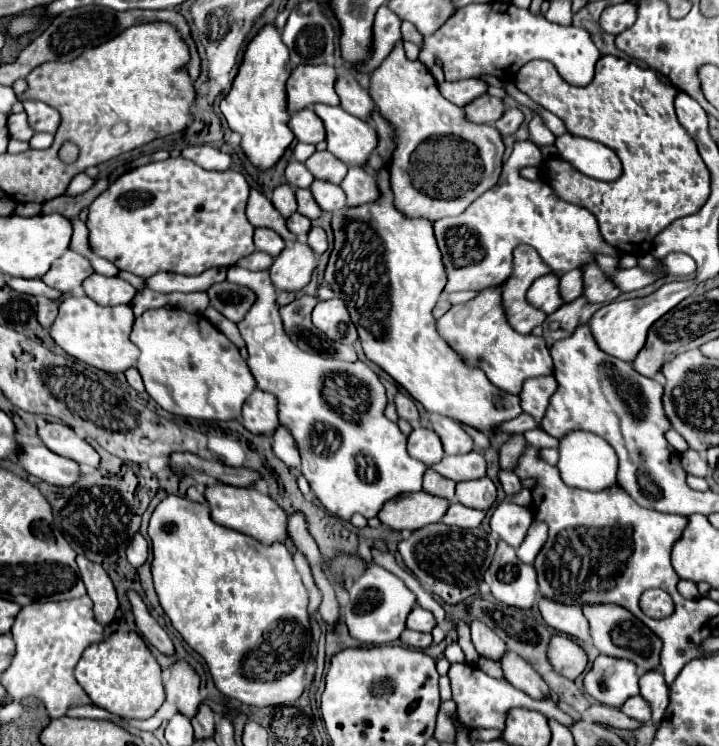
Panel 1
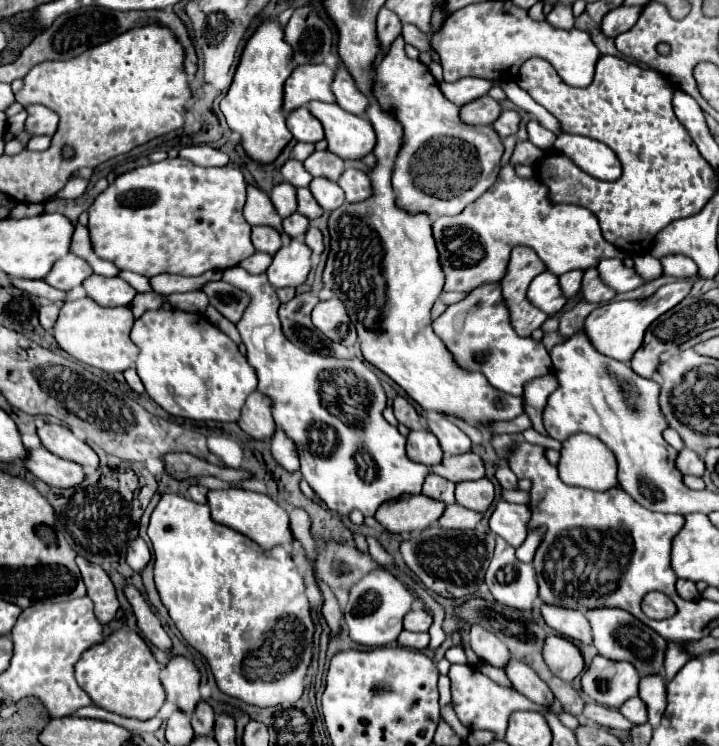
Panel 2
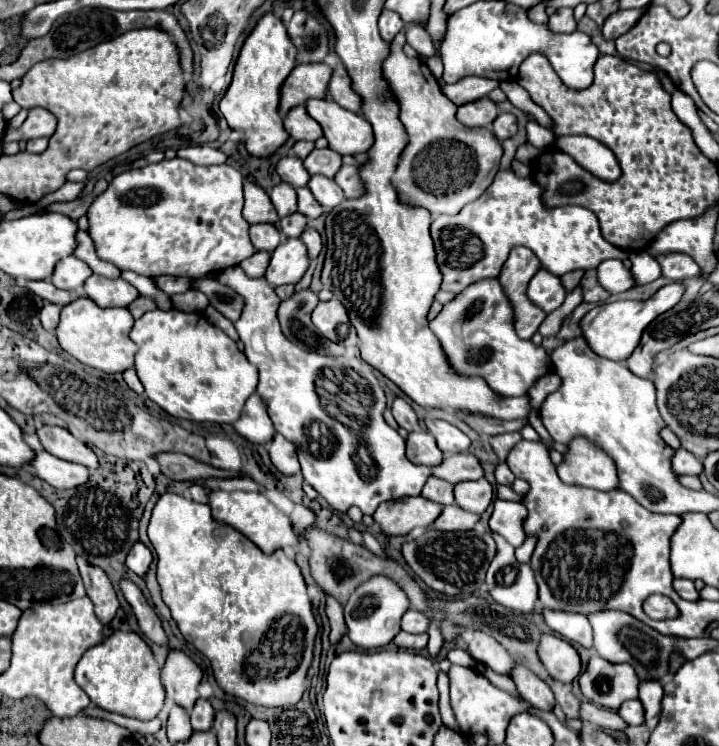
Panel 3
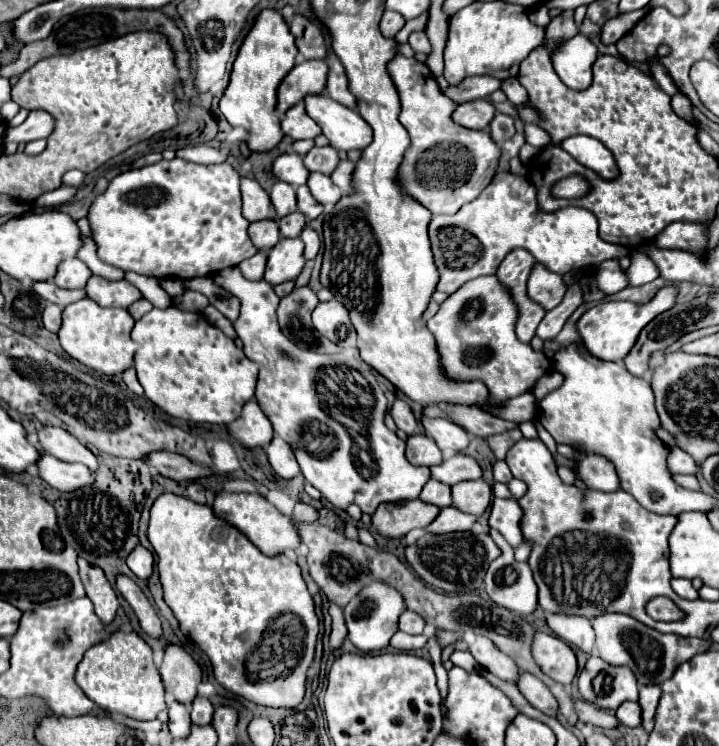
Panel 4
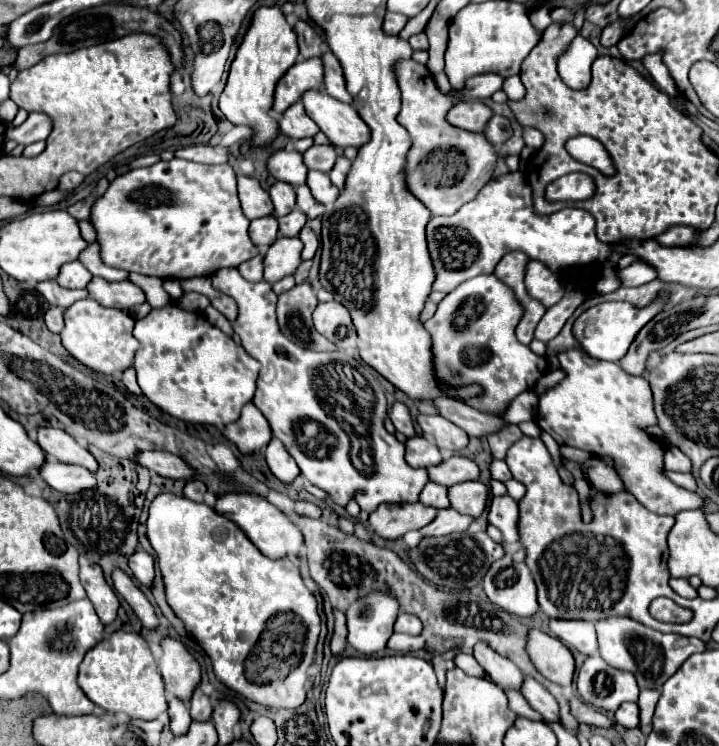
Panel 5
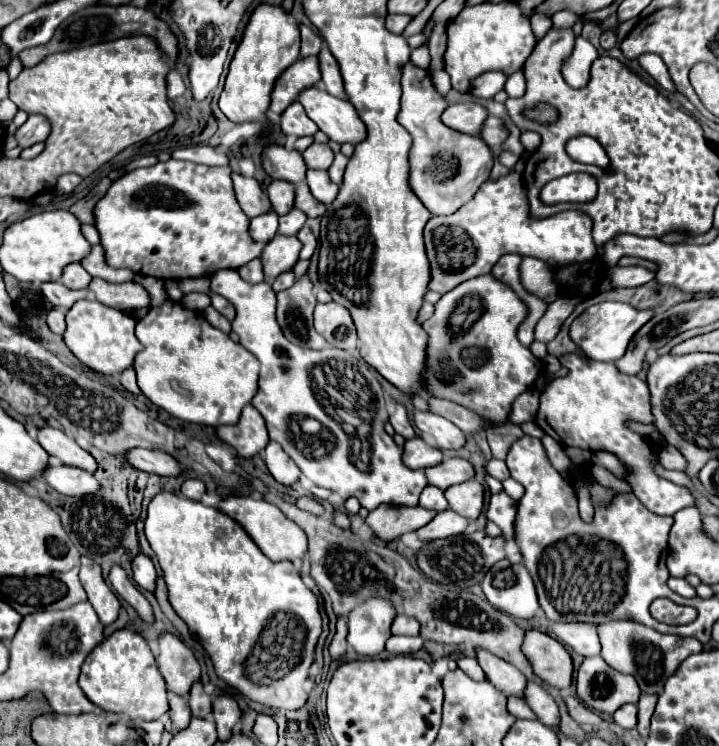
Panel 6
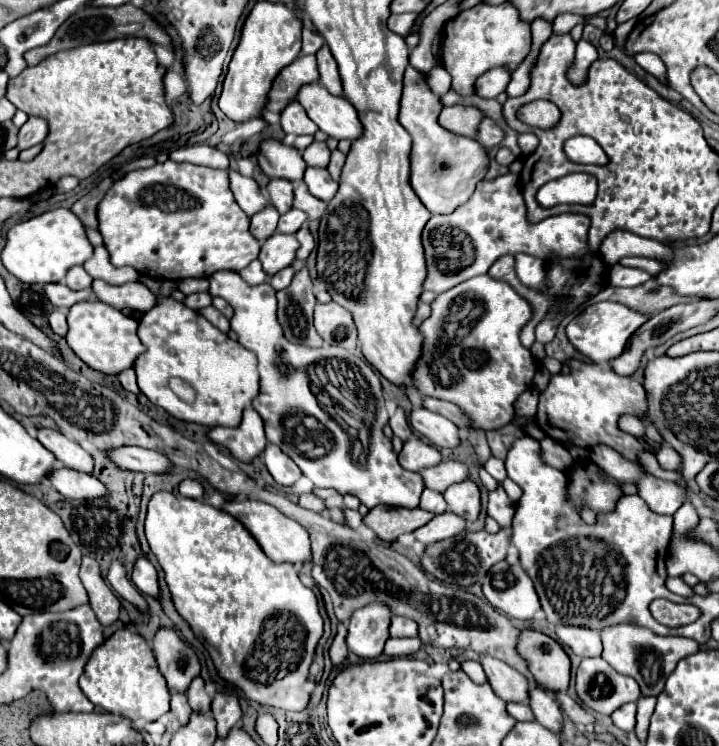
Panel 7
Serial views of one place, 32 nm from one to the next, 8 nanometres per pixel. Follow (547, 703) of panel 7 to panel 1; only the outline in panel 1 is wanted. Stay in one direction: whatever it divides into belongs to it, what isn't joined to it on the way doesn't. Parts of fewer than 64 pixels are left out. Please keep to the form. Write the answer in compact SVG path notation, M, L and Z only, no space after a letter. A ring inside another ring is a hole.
M506 652L502 660L502 670L506 680L518 690L524 690L524 694L528 694L530 698L550 698L550 688L540 678L540 674L514 652Z

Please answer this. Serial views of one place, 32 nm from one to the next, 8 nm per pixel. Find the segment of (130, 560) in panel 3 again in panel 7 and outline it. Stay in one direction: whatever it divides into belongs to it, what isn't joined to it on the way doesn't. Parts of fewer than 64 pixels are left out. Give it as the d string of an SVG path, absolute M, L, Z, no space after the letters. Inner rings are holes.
M140 558L136 562L134 572L132 572L132 582L144 596L152 596L152 598L160 600L160 586L156 580L156 568L146 558Z

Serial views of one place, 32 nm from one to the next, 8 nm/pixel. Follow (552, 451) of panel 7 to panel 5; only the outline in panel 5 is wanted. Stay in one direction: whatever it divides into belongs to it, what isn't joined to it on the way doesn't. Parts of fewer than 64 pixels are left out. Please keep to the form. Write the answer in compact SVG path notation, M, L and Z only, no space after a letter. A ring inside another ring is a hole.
M542 432L541 440L548 448L548 451L553 459L555 466L559 469L563 466L562 455L560 453L559 444L547 432Z

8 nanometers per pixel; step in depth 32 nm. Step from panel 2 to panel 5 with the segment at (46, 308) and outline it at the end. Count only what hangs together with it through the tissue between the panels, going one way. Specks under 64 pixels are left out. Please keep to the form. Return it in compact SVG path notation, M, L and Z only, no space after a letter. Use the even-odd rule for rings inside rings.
M52 306L52 308L46 312L44 320L46 320L46 326L48 326L50 332L60 334L62 328L64 328L64 310L58 308L58 306Z

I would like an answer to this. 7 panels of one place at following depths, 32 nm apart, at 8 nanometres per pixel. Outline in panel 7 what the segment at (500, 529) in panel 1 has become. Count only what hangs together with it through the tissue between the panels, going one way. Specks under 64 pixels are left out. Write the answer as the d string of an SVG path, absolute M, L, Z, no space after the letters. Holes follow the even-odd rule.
M498 486L488 494L488 516L492 516L502 528L510 532L510 520L514 516L514 504L506 496L504 488Z

